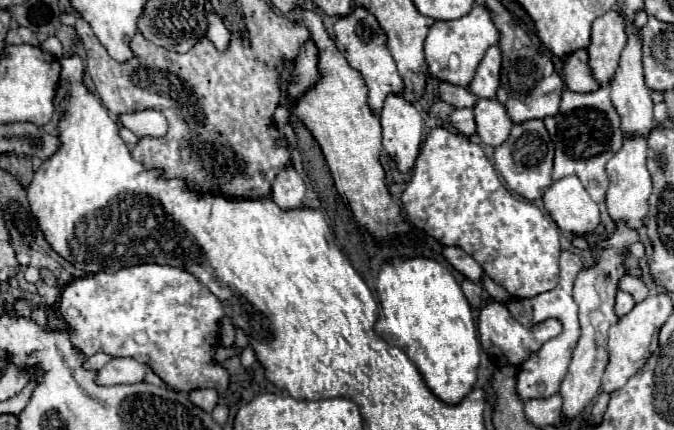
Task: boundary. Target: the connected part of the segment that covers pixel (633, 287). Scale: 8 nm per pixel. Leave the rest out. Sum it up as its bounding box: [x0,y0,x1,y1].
[619,276,649,302]

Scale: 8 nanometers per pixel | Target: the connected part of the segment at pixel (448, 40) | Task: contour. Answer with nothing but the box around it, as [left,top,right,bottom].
[425,4,501,86]

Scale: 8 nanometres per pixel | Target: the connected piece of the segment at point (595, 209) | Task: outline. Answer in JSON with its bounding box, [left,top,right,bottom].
[543,176,599,234]

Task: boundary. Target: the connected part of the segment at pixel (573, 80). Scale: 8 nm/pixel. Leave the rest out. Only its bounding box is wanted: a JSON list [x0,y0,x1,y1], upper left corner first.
[563,50,599,92]

